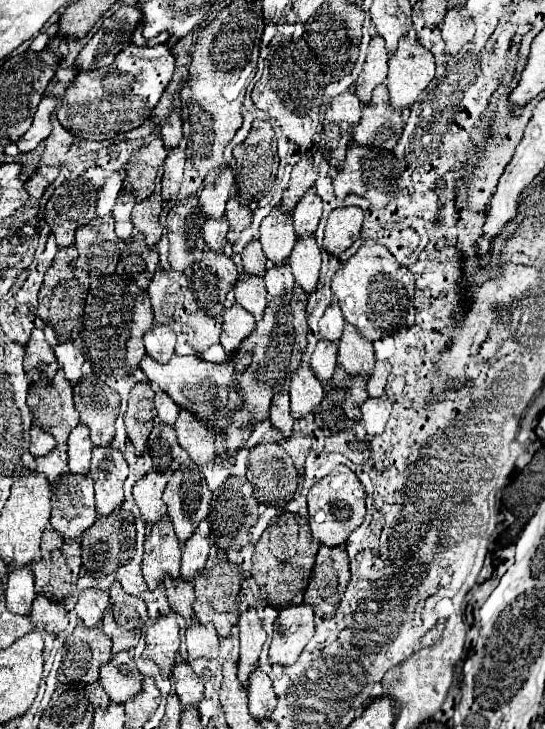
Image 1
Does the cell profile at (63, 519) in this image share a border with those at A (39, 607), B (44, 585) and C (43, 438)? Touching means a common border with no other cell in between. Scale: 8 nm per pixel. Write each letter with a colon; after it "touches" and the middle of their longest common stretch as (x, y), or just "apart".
A: apart
B: touches (62, 534)
C: apart

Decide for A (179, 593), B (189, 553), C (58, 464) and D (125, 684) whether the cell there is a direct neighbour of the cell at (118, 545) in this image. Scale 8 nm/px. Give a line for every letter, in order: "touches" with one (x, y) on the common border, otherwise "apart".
A: apart
B: apart
C: apart
D: apart

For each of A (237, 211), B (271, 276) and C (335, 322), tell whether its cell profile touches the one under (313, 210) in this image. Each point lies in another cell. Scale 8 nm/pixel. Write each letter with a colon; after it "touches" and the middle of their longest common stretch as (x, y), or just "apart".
A: apart
B: apart
C: apart

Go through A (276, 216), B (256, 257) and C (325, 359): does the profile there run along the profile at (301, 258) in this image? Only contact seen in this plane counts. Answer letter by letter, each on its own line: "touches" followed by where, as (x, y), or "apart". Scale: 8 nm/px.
A: touches (292, 249)
B: apart
C: apart

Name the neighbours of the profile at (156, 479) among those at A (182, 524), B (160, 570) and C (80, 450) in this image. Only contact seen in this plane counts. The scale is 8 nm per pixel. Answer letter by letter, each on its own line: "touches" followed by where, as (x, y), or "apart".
A: touches (162, 497)
B: touches (158, 519)
C: apart

